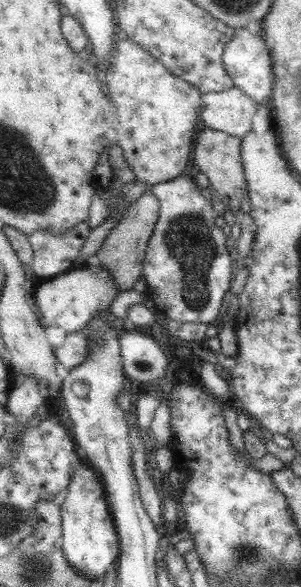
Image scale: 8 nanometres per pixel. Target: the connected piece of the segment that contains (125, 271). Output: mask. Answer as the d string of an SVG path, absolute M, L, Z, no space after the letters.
M144 191L141 197L131 204L130 209L126 211L126 215L110 230L97 252L101 265L108 268L108 271L112 271L116 283L120 283L120 291L122 292L133 289L134 284L143 278L148 243L152 239L160 218L160 207L158 197L150 191Z

